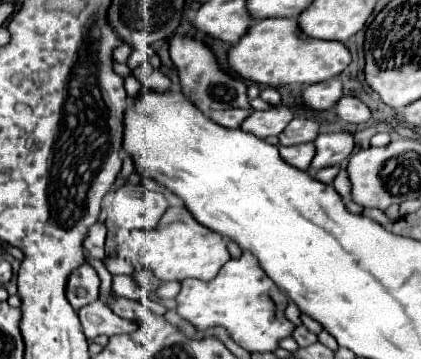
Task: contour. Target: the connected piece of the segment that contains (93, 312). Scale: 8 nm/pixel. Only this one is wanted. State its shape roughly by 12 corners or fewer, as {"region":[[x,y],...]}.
{"region":[[102,299],[78,311],[84,335],[134,333],[126,321]]}

